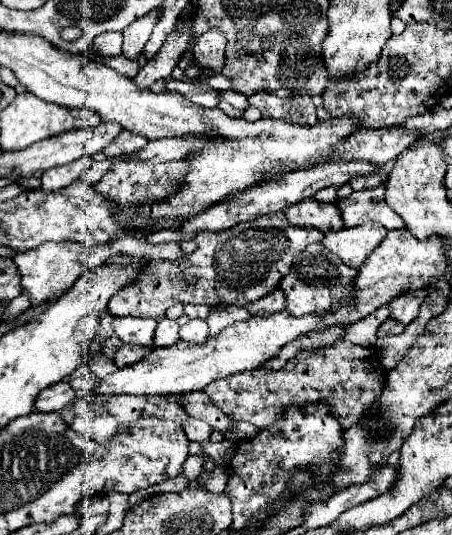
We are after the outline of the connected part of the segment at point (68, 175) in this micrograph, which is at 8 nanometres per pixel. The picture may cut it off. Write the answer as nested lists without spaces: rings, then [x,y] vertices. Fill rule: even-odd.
[[[84,156],[84,158],[78,158],[76,162],[64,164],[64,166],[52,166],[52,170],[46,170],[42,176],[42,188],[46,192],[60,190],[60,188],[72,184],[74,180],[78,180],[90,164],[92,164],[92,158]]]

